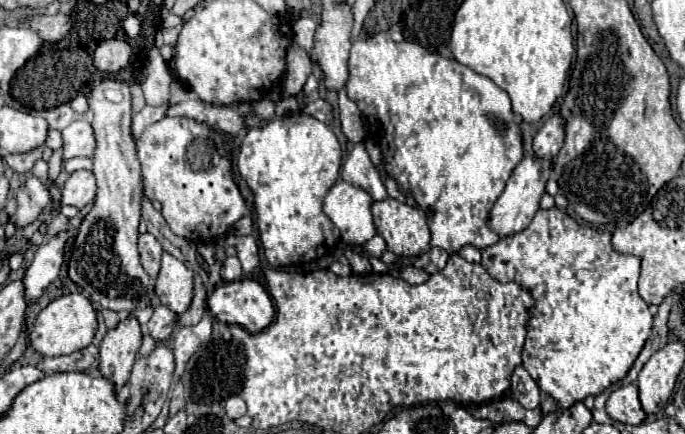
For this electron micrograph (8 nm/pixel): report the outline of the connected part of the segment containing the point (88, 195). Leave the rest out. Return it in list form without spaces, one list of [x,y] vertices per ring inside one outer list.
[[[75,171],[61,189],[61,205],[83,209],[95,197],[95,177],[89,171]]]

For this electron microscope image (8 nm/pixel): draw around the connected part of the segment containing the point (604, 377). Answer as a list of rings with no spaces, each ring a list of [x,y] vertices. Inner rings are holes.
[[[557,207],[549,211],[539,209],[527,229],[481,251],[481,265],[493,279],[501,283],[515,281],[535,297],[537,305],[523,347],[523,367],[539,385],[541,393],[553,397],[561,409],[569,409],[577,401],[583,401],[589,395],[599,395],[607,387],[619,383],[633,367],[653,327],[649,307],[637,293],[639,259],[633,255],[619,255],[611,247],[609,233],[589,229],[589,225],[585,225],[585,229],[581,227],[583,225]]]

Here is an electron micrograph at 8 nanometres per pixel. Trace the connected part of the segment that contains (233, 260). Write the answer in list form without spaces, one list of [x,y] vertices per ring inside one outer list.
[[[227,257],[223,261],[223,269],[221,269],[221,277],[223,281],[239,281],[243,279],[243,269],[237,257]]]

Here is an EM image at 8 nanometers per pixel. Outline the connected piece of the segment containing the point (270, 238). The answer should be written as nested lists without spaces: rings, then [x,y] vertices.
[[[295,113],[253,127],[241,143],[237,167],[253,191],[259,239],[271,267],[315,261],[339,241],[339,229],[325,219],[323,199],[339,179],[341,147],[325,123]]]

